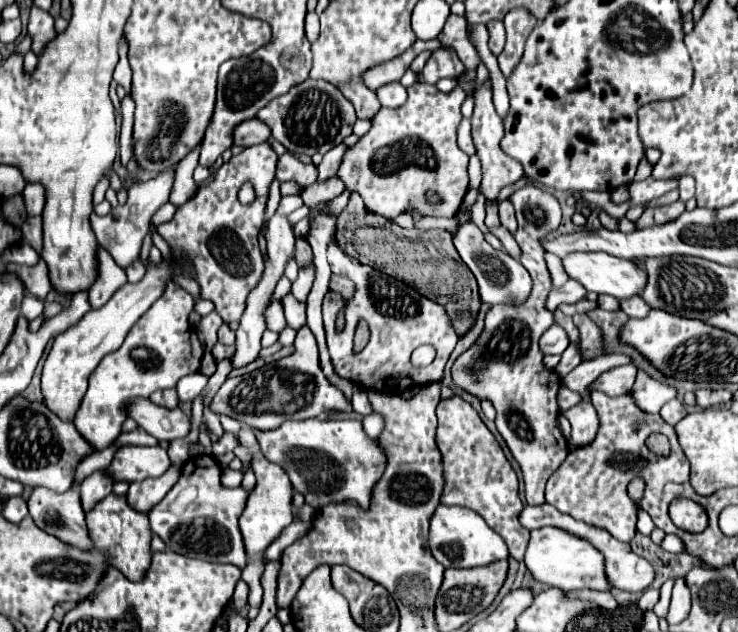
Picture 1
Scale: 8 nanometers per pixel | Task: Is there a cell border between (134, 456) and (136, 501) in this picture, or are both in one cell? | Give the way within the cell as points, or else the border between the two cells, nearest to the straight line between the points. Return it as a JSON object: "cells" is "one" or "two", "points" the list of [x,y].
{"cells":"two","points":[[131,484],[134,481],[161,477],[172,466]]}

